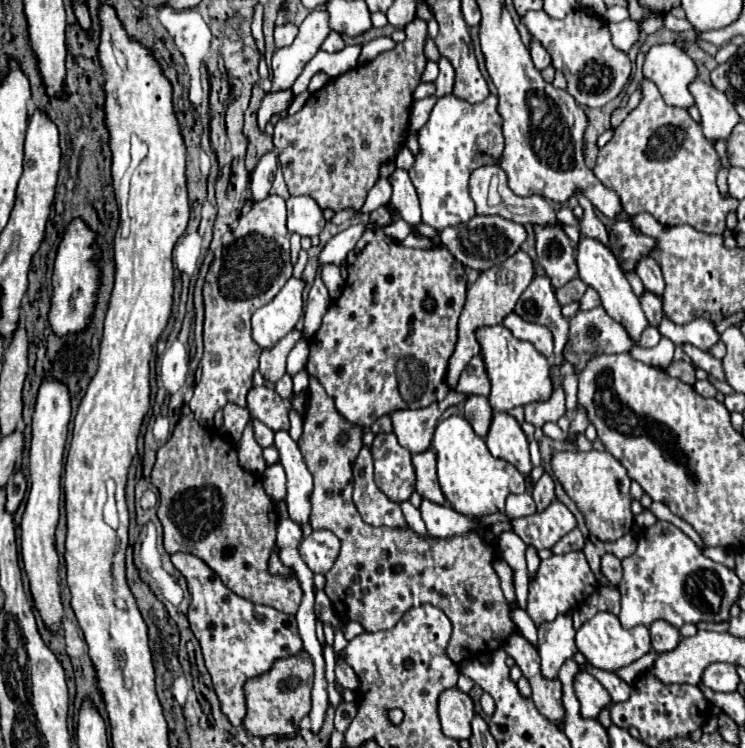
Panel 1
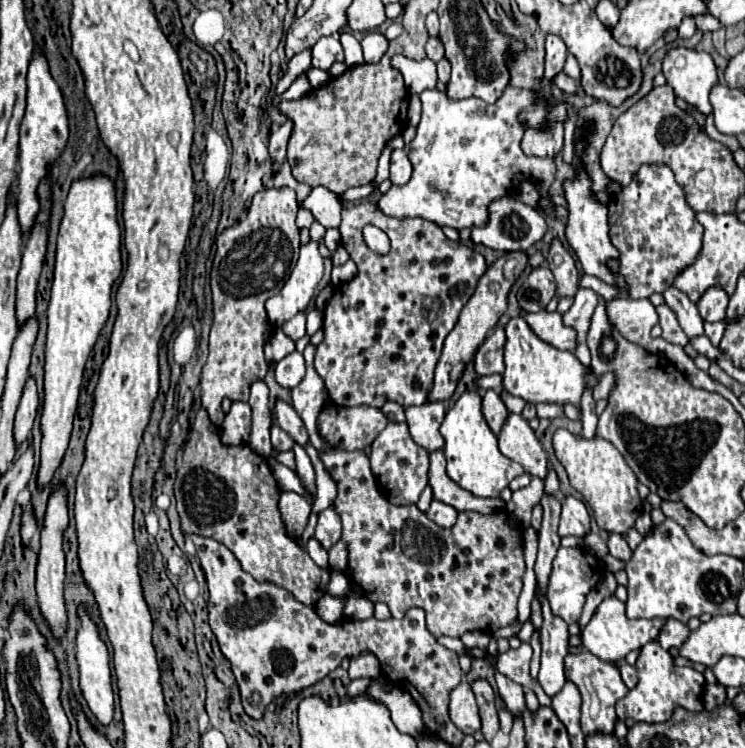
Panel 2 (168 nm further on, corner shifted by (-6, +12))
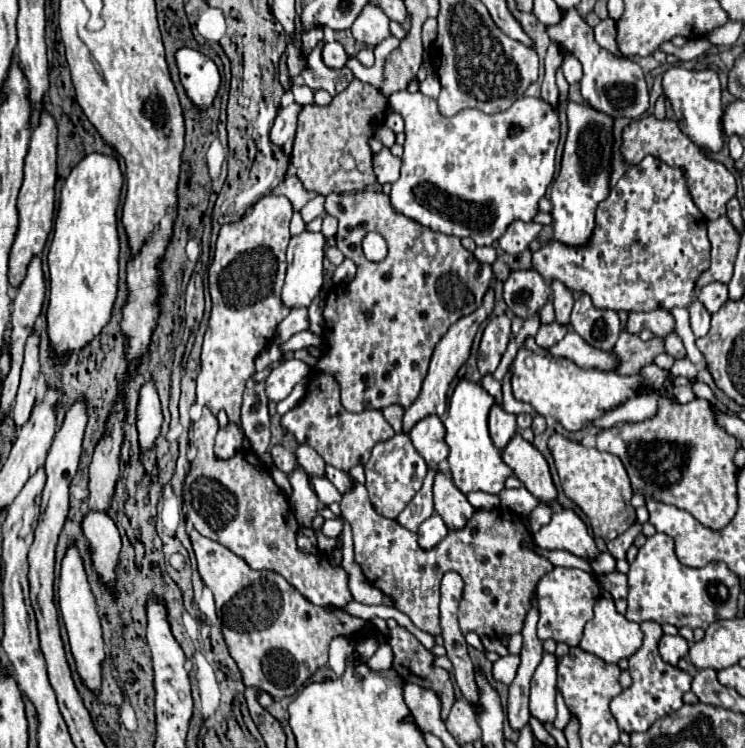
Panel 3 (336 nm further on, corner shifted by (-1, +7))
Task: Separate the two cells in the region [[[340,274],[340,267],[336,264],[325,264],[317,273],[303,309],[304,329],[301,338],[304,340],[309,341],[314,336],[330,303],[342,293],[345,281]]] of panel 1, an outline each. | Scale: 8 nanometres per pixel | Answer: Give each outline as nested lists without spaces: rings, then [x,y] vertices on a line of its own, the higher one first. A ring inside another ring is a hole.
[[[325,264],[320,268],[319,272],[321,273],[322,282],[324,282],[330,298],[334,301],[342,293],[345,284],[345,281],[342,279],[343,277],[340,275],[340,267],[336,264]]]
[[[318,272],[316,279],[309,290],[308,300],[305,302],[303,309],[304,329],[301,331],[304,340],[309,341],[311,336],[320,328],[321,320],[330,307],[333,300],[329,296],[329,292],[322,282],[321,273]]]

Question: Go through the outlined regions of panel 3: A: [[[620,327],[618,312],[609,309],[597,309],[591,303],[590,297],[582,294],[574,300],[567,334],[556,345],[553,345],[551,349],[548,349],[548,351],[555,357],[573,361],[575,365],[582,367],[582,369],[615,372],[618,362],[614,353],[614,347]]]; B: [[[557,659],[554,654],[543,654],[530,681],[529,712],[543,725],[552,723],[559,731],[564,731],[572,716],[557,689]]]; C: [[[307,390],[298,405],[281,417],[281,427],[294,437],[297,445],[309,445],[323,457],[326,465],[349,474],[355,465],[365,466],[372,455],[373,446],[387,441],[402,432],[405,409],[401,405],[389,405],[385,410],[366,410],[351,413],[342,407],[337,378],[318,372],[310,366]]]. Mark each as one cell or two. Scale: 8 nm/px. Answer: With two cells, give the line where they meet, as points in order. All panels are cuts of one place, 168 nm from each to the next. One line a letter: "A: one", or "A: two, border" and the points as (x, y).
A: two, border (569, 327), (593, 346), (606, 351), (613, 350)
B: two, border (558, 691), (554, 696), (556, 713), (553, 723)
C: two, border (382, 410), (385, 420), (396, 433)

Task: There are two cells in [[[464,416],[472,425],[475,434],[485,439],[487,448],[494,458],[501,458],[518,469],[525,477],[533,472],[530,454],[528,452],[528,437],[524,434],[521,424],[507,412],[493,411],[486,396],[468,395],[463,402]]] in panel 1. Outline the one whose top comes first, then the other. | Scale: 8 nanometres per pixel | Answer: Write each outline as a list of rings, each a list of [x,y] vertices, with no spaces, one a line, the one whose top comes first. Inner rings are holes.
[[[468,395],[463,402],[464,416],[472,425],[475,434],[486,439],[493,420],[493,408],[486,396]]]
[[[507,412],[493,413],[492,425],[485,442],[494,458],[506,460],[525,477],[533,472],[528,452],[528,437],[524,434],[521,424]]]

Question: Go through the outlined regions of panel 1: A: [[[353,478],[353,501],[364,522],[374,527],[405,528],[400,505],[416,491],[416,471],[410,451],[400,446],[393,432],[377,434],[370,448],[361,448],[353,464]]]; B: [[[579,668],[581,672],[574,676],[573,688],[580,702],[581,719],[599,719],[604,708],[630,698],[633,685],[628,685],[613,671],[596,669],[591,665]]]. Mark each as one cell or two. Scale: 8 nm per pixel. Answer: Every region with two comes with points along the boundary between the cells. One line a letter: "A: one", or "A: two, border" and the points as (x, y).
A: two, border (369, 448), (373, 465), (373, 480), (376, 486), (391, 501), (399, 505)
B: two, border (581, 671), (588, 671), (605, 689), (613, 702)

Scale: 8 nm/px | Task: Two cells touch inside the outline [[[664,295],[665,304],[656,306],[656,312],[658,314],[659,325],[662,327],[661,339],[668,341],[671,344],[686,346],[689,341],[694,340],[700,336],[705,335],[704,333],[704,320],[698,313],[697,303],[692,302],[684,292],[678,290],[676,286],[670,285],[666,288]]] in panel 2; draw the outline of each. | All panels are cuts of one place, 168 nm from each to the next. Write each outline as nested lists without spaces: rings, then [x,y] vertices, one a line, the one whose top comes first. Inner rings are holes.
[[[674,285],[666,288],[663,295],[665,303],[676,314],[676,319],[689,341],[705,335],[703,327],[705,321],[698,313],[697,303],[692,302],[684,292],[678,290]]]
[[[666,303],[656,306],[655,309],[658,314],[659,325],[662,327],[661,339],[671,344],[686,346],[689,343],[689,338],[682,331],[672,309]]]

